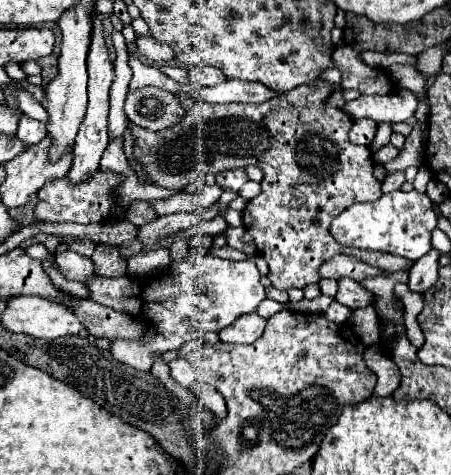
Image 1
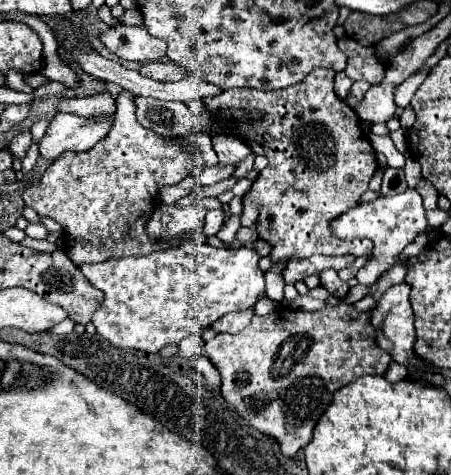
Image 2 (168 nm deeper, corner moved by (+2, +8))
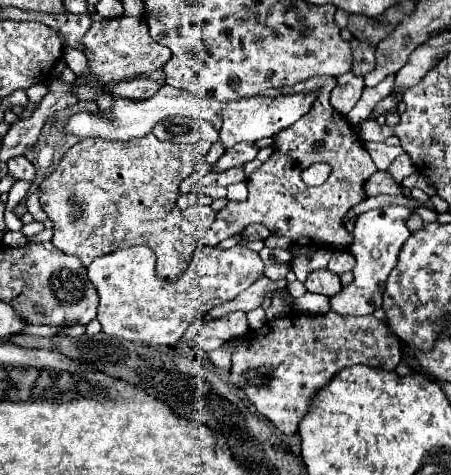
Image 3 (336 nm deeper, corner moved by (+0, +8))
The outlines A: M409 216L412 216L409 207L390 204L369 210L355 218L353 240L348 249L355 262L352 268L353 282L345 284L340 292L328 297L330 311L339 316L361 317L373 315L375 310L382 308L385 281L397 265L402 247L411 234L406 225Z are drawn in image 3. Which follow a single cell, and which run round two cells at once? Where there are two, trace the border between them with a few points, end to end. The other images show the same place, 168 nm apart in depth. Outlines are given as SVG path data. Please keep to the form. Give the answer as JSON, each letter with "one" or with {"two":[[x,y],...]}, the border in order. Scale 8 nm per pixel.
{"A":"one"}

